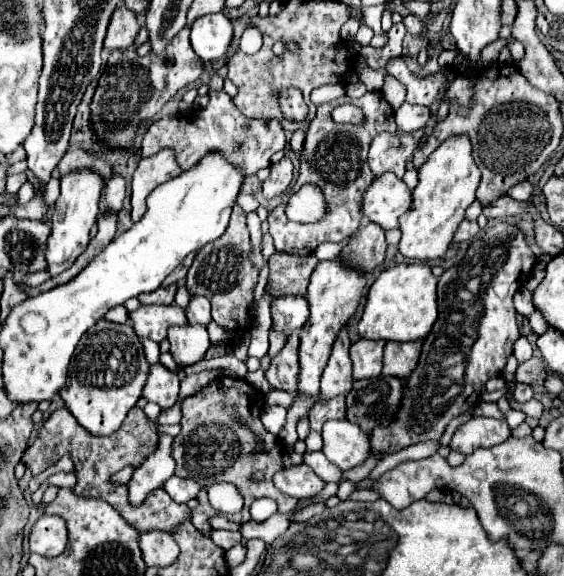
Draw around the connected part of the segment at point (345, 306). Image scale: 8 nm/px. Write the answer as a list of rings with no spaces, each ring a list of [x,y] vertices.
[[[338,259],[322,261],[314,269],[310,285],[308,285],[308,293],[306,293],[308,303],[310,303],[310,319],[306,321],[306,325],[300,331],[300,349],[298,349],[300,373],[298,373],[298,389],[296,389],[298,395],[308,395],[308,397],[318,399],[320,377],[328,363],[332,343],[334,343],[338,331],[342,329],[342,325],[346,325],[348,319],[354,315],[358,301],[362,297],[364,285],[366,285],[364,275],[358,273],[356,269],[342,267],[342,263]]]

